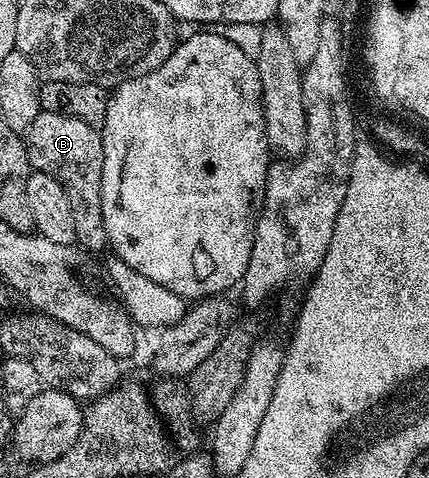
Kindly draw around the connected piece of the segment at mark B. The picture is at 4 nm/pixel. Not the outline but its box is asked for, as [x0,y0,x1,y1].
[22,111,107,251]

